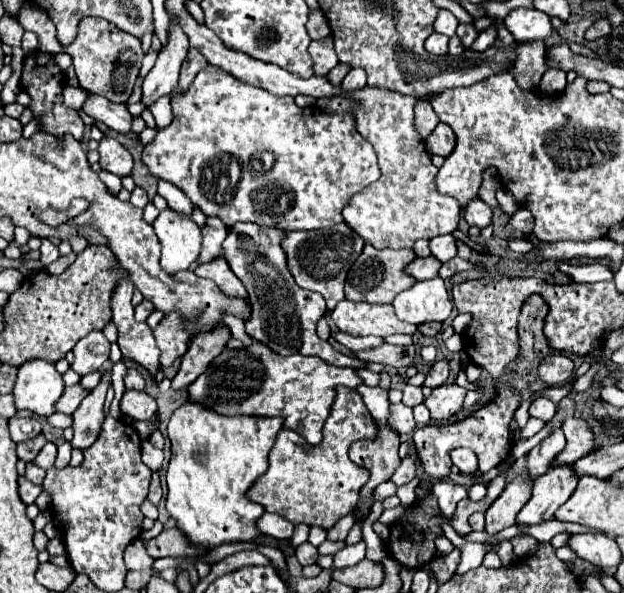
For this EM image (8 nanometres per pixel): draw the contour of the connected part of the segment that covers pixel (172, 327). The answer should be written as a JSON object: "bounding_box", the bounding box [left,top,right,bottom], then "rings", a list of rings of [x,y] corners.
{"bounding_box":[155,313,191,367],"rings":[[[179,313],[165,315],[163,321],[159,323],[159,327],[155,329],[155,341],[161,349],[161,365],[169,367],[169,365],[173,365],[175,359],[183,357],[187,351],[189,339],[191,339],[191,335],[185,331],[185,325],[183,325]]]}

